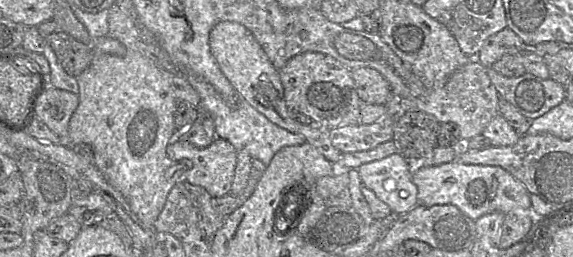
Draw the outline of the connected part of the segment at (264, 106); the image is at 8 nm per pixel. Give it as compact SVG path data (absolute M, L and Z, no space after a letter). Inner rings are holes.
M234 21L217 22L210 31L209 46L221 72L236 89L237 94L274 124L304 136L330 162L336 163L339 160L341 152L332 145L329 129L303 124L290 116L291 110L284 99L279 70L273 66L254 35L245 26Z

